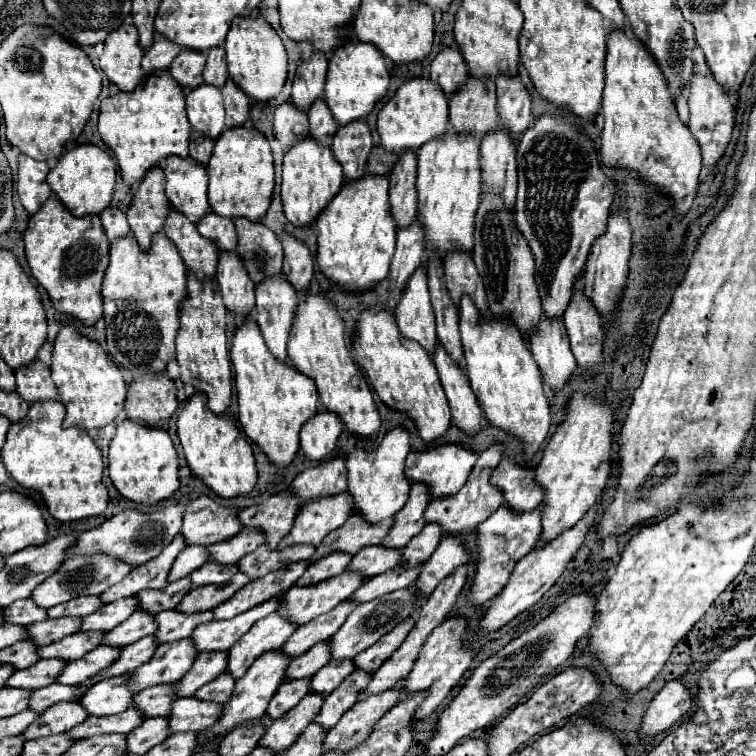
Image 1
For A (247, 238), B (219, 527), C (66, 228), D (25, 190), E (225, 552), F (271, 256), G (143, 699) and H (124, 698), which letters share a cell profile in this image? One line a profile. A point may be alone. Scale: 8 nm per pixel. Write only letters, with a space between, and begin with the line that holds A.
A F
B
C
D
E
G
H

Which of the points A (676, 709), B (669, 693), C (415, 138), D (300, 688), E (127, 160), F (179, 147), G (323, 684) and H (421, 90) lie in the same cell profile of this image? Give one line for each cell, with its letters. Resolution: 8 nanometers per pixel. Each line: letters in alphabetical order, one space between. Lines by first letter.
A B
C H
D
E F
G

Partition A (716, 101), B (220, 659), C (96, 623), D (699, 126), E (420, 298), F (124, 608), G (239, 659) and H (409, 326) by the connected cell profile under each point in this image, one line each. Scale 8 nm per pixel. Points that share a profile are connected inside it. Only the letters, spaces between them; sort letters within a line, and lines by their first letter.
A D
B
C F
E H
G

